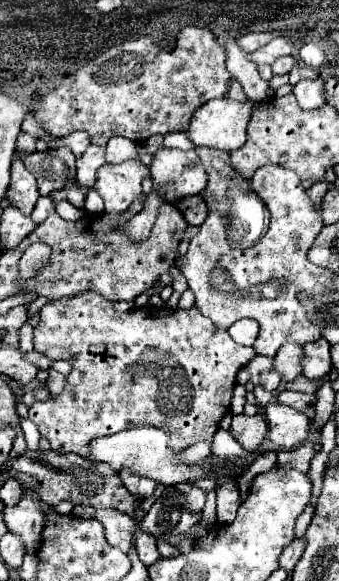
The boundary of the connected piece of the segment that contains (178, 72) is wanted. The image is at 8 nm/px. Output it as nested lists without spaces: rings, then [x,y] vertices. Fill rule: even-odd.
[[[188,26],[176,38],[176,48],[166,52],[158,50],[152,38],[138,38],[132,42],[124,42],[120,46],[112,46],[98,58],[84,64],[70,82],[60,84],[54,92],[46,94],[42,106],[36,110],[36,120],[46,134],[56,138],[68,136],[76,130],[84,130],[92,136],[92,144],[104,148],[112,136],[124,136],[132,142],[144,142],[154,134],[168,134],[168,132],[182,132],[188,130],[190,118],[212,98],[232,98],[232,100],[246,100],[242,86],[232,74],[226,70],[226,52],[224,46],[218,44],[216,36],[206,28]]]

